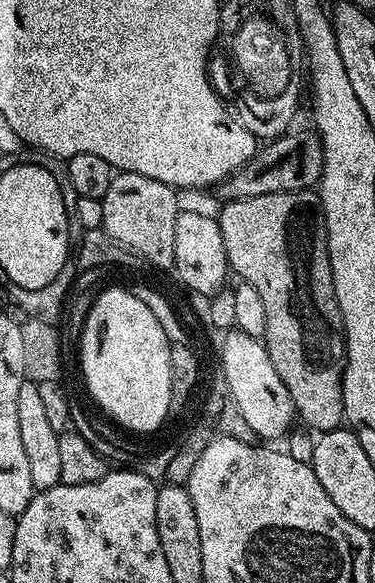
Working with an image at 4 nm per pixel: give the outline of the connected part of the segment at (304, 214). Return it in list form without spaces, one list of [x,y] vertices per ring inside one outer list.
[[[295,190],[294,192],[274,192],[266,196],[250,196],[246,200],[234,200],[224,202],[221,205],[218,221],[222,240],[226,244],[226,256],[233,275],[236,274],[240,282],[248,282],[258,290],[263,307],[266,308],[266,328],[262,337],[264,347],[268,350],[270,364],[274,364],[274,372],[282,376],[282,384],[292,397],[292,403],[296,409],[296,418],[304,421],[315,432],[335,430],[345,421],[344,417],[344,364],[346,361],[346,343],[344,341],[344,321],[342,312],[338,308],[338,296],[334,296],[334,276],[330,268],[330,256],[328,255],[328,237],[324,231],[324,215],[320,209],[319,193],[312,190]]]

